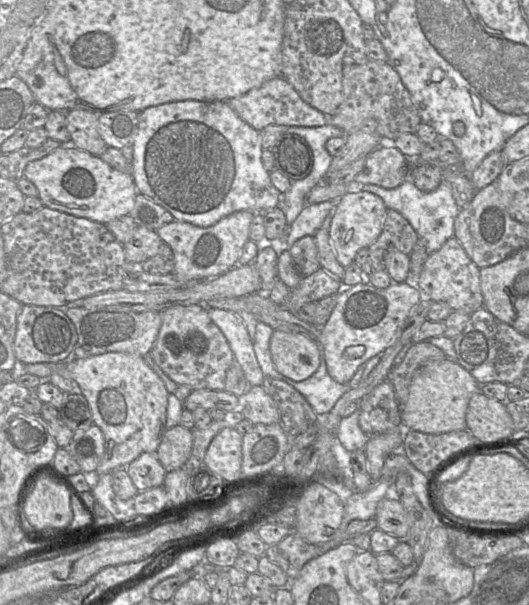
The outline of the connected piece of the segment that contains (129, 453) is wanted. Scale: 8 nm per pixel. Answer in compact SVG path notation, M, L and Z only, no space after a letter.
M107 352L59 363L19 365L19 369L48 380L53 373L58 373L77 383L88 401L93 424L101 429L104 436L104 455L96 469L96 475L126 468L142 453L156 453L166 432L169 392L143 357L123 352Z

